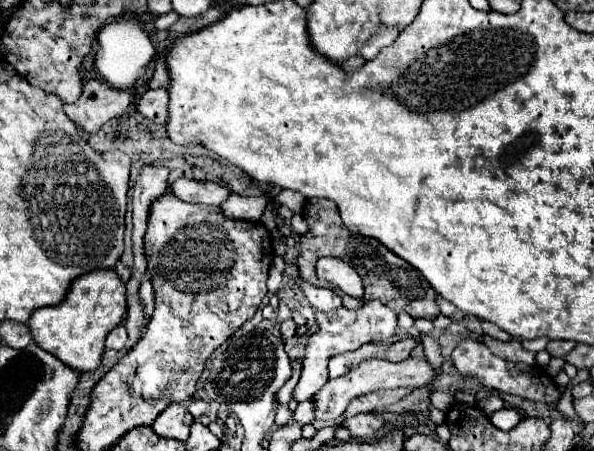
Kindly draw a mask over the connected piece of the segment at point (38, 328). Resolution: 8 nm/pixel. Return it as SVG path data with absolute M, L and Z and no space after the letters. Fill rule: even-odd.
M96 269L76 277L62 303L36 309L28 321L36 345L50 351L76 371L92 371L100 365L106 335L116 329L126 315L126 283L114 269Z

